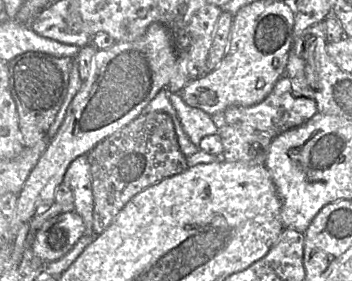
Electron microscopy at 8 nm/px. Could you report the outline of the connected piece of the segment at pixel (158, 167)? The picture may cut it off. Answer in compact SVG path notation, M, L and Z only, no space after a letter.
M164 112L141 114L99 142L86 155L91 167L94 198L93 232L96 236L110 226L122 208L135 195L188 168L187 158L178 145L172 119Z

